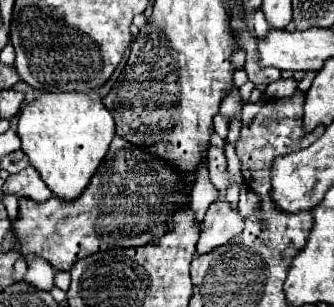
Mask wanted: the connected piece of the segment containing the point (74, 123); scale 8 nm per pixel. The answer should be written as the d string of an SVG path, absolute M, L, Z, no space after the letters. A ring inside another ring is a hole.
M36 91L36 99L20 109L18 135L22 139L22 151L28 155L30 163L36 167L36 171L40 173L44 183L52 189L52 193L62 199L74 199L88 185L90 177L94 175L94 171L98 169L100 161L108 151L108 145L114 137L114 117L106 109L98 93Z

